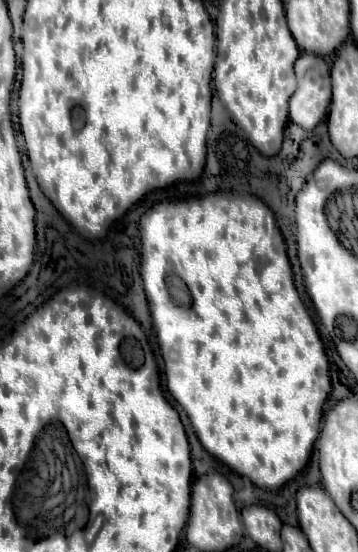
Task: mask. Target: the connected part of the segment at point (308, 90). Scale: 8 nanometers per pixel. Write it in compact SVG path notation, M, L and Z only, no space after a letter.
M300 53L294 65L296 91L290 97L290 121L302 129L314 129L328 113L330 67L316 53Z

